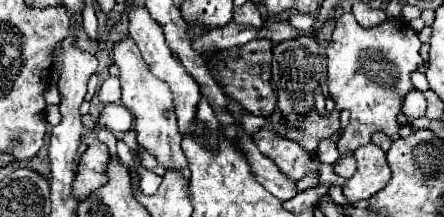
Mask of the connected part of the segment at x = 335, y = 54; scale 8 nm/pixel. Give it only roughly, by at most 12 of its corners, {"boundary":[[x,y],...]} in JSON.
{"boundary":[[337,20],[327,86],[341,154],[397,134],[421,40],[405,20]]}

